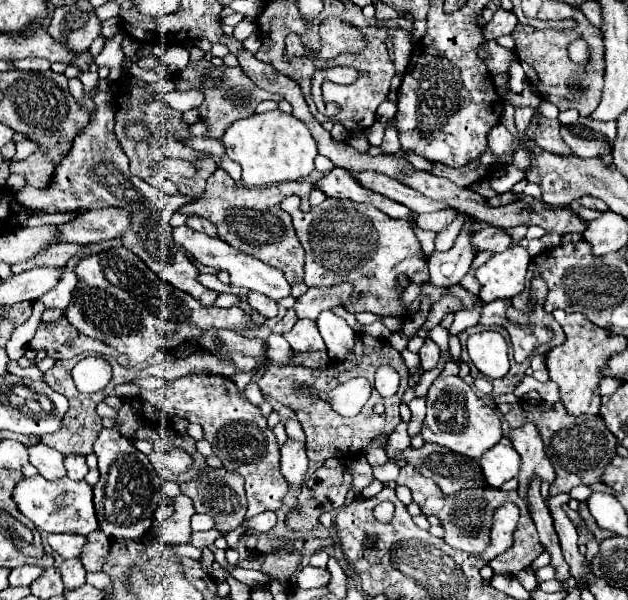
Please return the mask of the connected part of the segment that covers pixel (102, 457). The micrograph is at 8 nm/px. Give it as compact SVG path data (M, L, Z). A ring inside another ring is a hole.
M103 428L95 442L95 454L99 460L101 478L93 488L93 504L99 520L99 530L109 538L137 540L153 526L153 514L163 502L161 478L151 466L149 458L137 452L131 442L117 430Z

